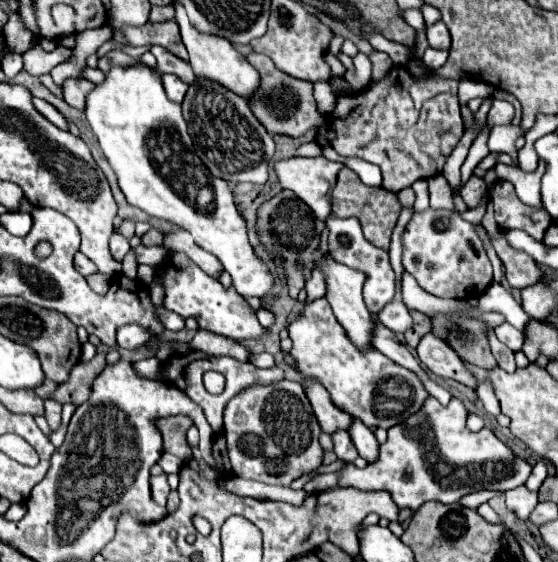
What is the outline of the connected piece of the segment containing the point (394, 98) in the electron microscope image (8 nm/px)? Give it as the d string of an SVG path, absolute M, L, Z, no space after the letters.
M394 66L382 80L372 82L360 94L352 92L338 94L336 106L328 116L328 128L334 130L336 134L330 140L330 146L342 156L358 156L366 162L380 166L384 178L382 188L390 192L400 192L412 186L412 182L416 182L418 178L430 178L440 174L446 158L460 142L464 134L464 122L460 116L460 104L456 92L458 92L456 80L442 78L436 74L414 78L406 66Z

